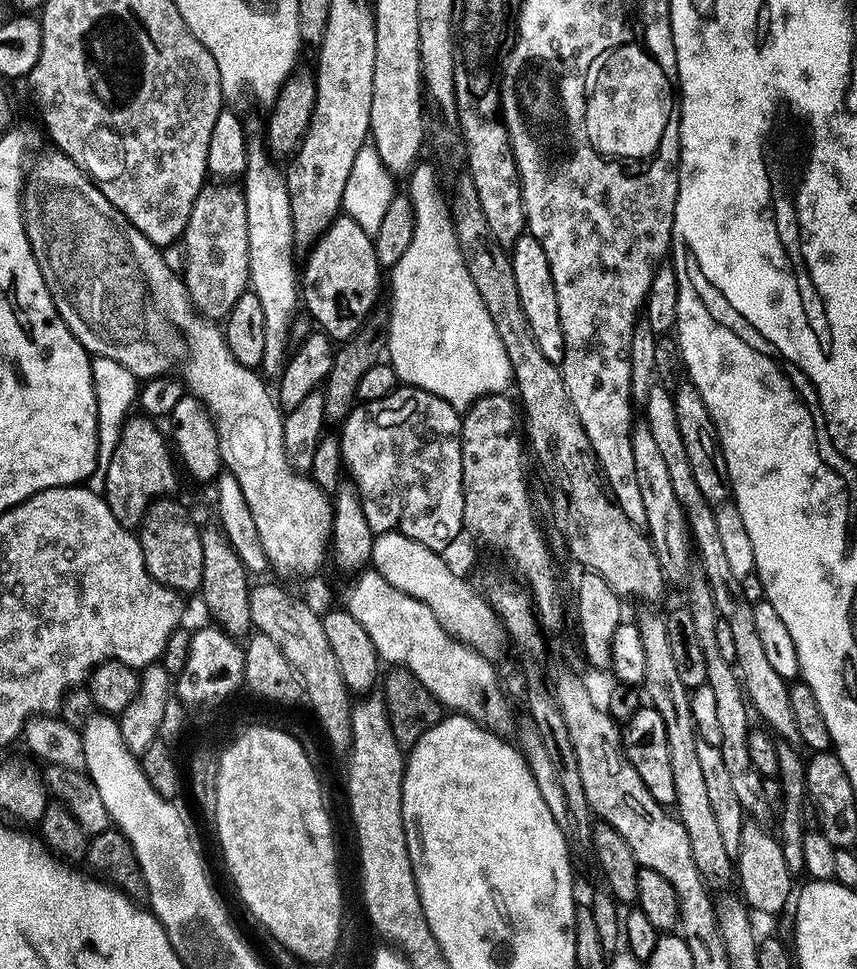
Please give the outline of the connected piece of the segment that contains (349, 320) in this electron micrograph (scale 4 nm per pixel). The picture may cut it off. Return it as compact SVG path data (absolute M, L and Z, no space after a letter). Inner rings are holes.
M341 214L319 233L310 251L304 272L302 268L302 308L312 315L314 323L328 324L322 332L333 341L348 341L360 332L360 319L371 310L380 288L382 269L376 261L373 237L358 222Z

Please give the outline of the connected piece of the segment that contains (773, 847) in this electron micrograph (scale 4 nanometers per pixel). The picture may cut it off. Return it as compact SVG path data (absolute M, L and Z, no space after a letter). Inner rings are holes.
M745 822L742 826L742 842L738 846L738 854L734 860L734 876L737 881L740 879L739 895L743 903L753 913L761 912L764 916L776 916L787 904L789 907L793 899L794 874L790 866L786 866L779 839L773 833L771 836L764 828L767 827L760 822Z

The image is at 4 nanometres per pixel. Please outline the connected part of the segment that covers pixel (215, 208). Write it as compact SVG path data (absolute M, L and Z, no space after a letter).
M206 186L199 192L180 239L185 293L191 307L210 322L220 322L227 317L234 302L247 291L251 279L244 193L239 187L220 187L224 188Z

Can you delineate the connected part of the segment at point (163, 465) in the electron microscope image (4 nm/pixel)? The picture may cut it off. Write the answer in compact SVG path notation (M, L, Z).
M144 414L137 415L129 415L124 422L117 449L110 459L109 469L106 470L105 488L102 493L114 518L118 518L121 526L129 530L139 529L153 500L175 493L172 491L176 488L177 465L174 463L174 454L165 433L164 436L160 433L160 428L156 425L159 423L155 419Z

